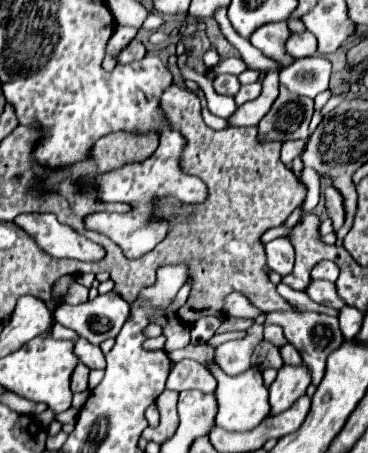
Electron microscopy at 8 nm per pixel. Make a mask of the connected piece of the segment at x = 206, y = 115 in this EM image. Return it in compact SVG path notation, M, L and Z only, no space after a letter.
M202 108L201 114L203 116L203 120L205 120L205 124L209 124L209 126L211 126L211 128L215 128L215 130L223 130L223 128L227 128L227 126L229 126L227 118L217 118L217 116L213 116L207 108Z

